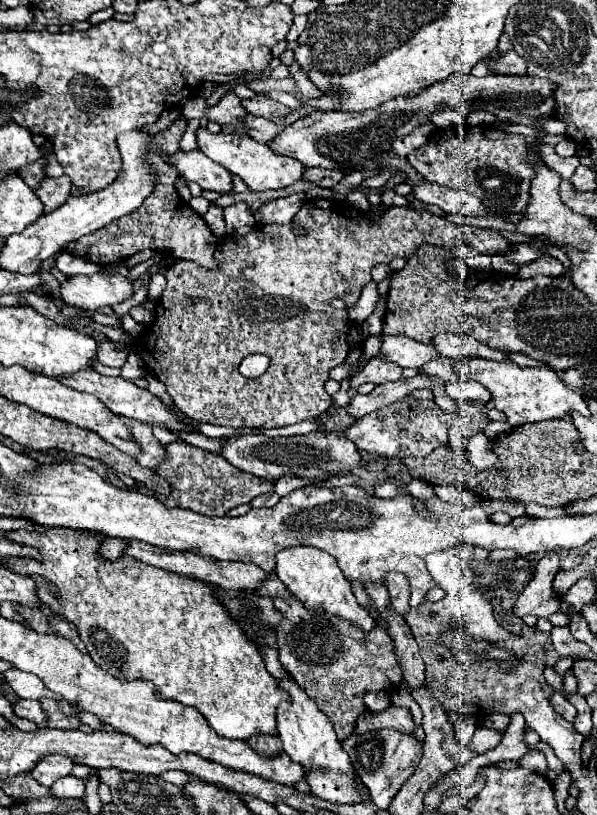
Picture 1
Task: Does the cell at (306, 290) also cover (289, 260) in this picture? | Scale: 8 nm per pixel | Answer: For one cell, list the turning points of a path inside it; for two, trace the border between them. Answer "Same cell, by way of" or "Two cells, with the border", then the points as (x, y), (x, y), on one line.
Same cell, by way of (296, 278)

